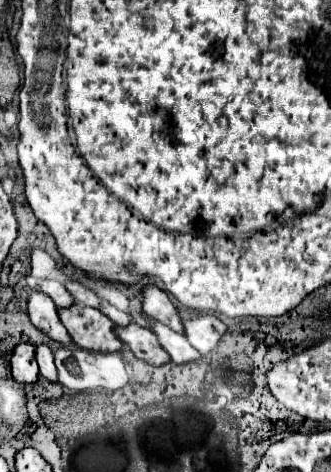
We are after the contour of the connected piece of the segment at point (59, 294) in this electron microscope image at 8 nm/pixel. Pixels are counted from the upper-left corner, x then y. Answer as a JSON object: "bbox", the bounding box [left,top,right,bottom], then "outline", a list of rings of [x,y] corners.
{"bbox":[25,275,73,307],"outline":[[[27,275],[25,279],[33,291],[43,291],[45,295],[49,295],[57,307],[69,307],[73,303],[73,299],[63,283],[51,281],[51,279],[35,279],[31,275]]]}

